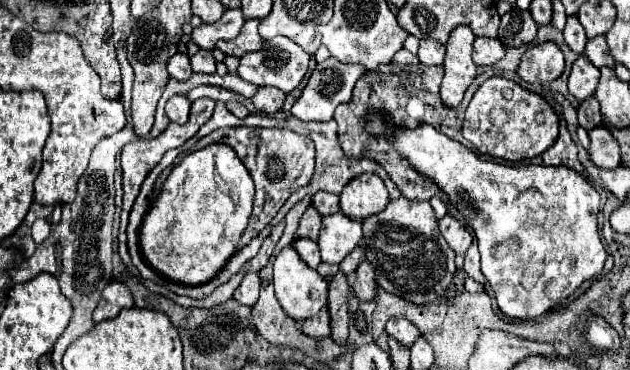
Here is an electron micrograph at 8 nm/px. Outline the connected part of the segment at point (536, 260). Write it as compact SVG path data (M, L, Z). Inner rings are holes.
M372 112L366 124L374 134L390 128L388 140L394 144L394 148L404 158L408 158L410 164L420 174L430 176L440 186L440 190L448 194L452 206L456 206L462 214L470 216L470 226L478 238L482 274L490 282L498 308L506 316L538 318L556 308L560 300L572 296L584 280L602 272L608 254L596 230L600 194L576 170L566 166L534 166L534 164L506 166L498 162L480 160L472 150L436 132L432 126L422 124L416 130L398 130L390 126L386 118L378 112Z

